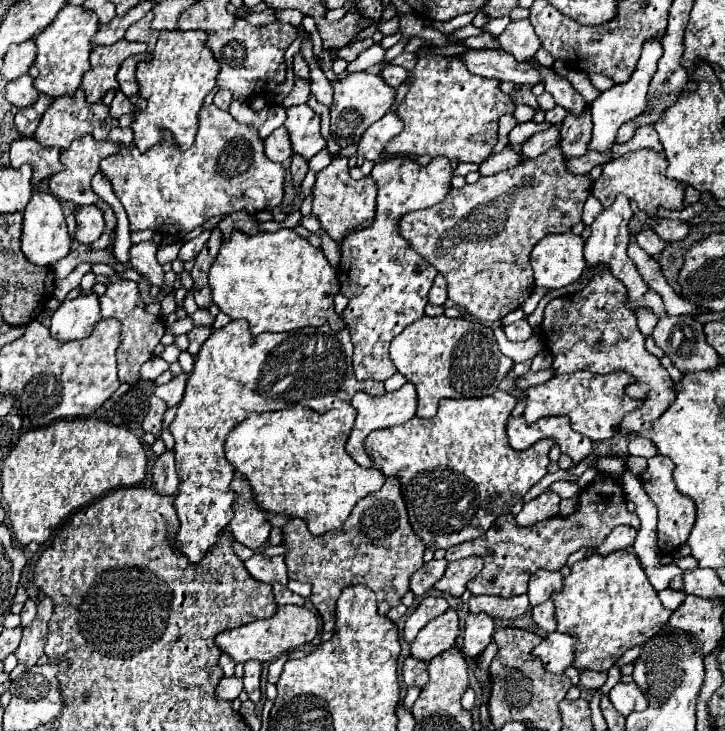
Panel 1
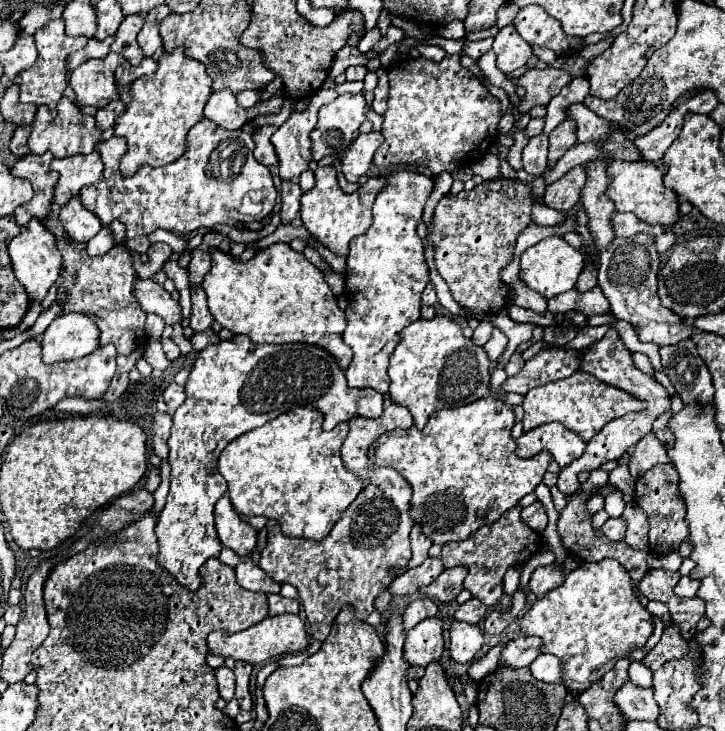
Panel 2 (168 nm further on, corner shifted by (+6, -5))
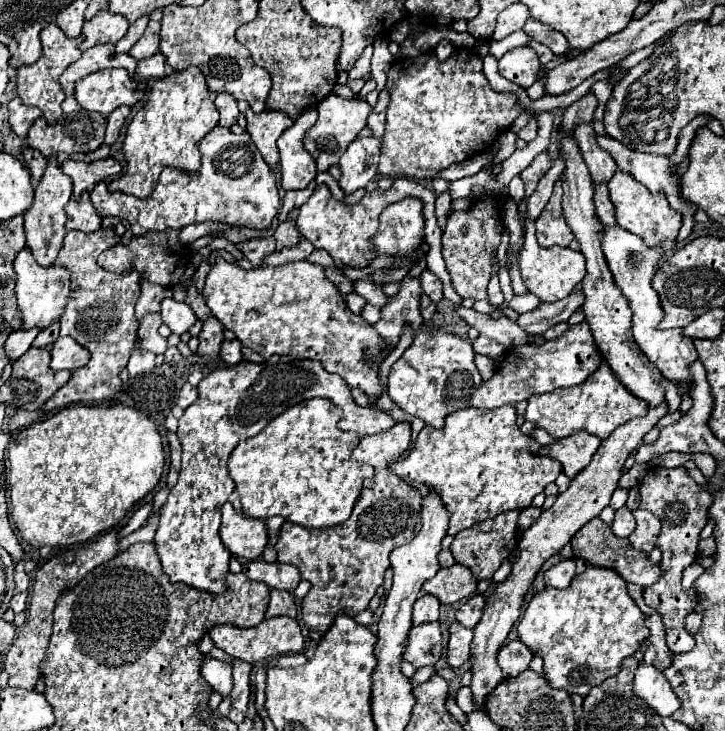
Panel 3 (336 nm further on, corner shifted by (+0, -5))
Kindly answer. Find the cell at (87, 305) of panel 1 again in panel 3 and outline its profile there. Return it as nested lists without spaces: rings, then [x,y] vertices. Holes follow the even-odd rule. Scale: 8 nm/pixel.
[[[58,337],[58,341],[52,345],[52,361],[50,367],[60,371],[60,369],[70,369],[76,371],[78,367],[84,367],[86,361],[90,359],[90,353],[78,345],[72,337]]]

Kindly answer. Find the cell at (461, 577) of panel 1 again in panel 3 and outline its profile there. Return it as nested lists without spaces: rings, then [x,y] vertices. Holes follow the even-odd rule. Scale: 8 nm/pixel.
[[[456,563],[448,569],[440,569],[430,581],[422,585],[422,589],[430,595],[436,595],[440,603],[450,605],[472,595],[476,591],[476,581],[466,565]]]

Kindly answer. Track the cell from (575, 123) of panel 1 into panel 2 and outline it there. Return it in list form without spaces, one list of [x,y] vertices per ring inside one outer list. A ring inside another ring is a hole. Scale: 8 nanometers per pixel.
[[[580,165],[570,169],[564,177],[546,187],[544,203],[568,217],[568,211],[580,201],[580,189],[584,187],[584,181],[586,173]]]

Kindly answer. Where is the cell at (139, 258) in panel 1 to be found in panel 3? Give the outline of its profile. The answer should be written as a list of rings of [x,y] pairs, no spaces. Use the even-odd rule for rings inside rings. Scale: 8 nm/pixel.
[[[172,297],[162,299],[162,303],[160,303],[160,315],[162,315],[162,321],[176,335],[182,335],[184,331],[188,331],[194,325],[194,321],[196,321],[196,315],[194,315],[192,307],[186,305],[186,303],[174,301]]]

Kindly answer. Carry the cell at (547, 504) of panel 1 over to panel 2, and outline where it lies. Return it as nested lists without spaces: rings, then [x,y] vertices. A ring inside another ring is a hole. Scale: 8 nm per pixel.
[[[536,501],[528,507],[522,509],[522,521],[536,533],[542,533],[546,529],[546,523],[548,523],[548,517],[546,517],[546,511],[544,507]]]

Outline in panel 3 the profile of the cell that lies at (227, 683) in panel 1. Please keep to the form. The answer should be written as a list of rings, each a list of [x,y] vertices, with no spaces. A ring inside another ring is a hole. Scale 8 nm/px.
[[[206,659],[200,673],[202,673],[202,677],[206,677],[210,687],[214,691],[218,691],[222,697],[230,695],[230,691],[234,687],[234,683],[232,683],[232,665],[222,663],[218,659]]]

